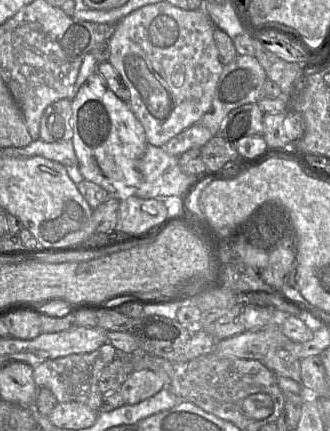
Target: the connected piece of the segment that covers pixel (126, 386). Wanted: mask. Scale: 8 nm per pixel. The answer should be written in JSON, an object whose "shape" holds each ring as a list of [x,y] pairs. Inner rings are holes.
{"shape":[[[151,369],[134,371],[120,387],[125,404],[142,402],[165,387],[163,379]]]}

